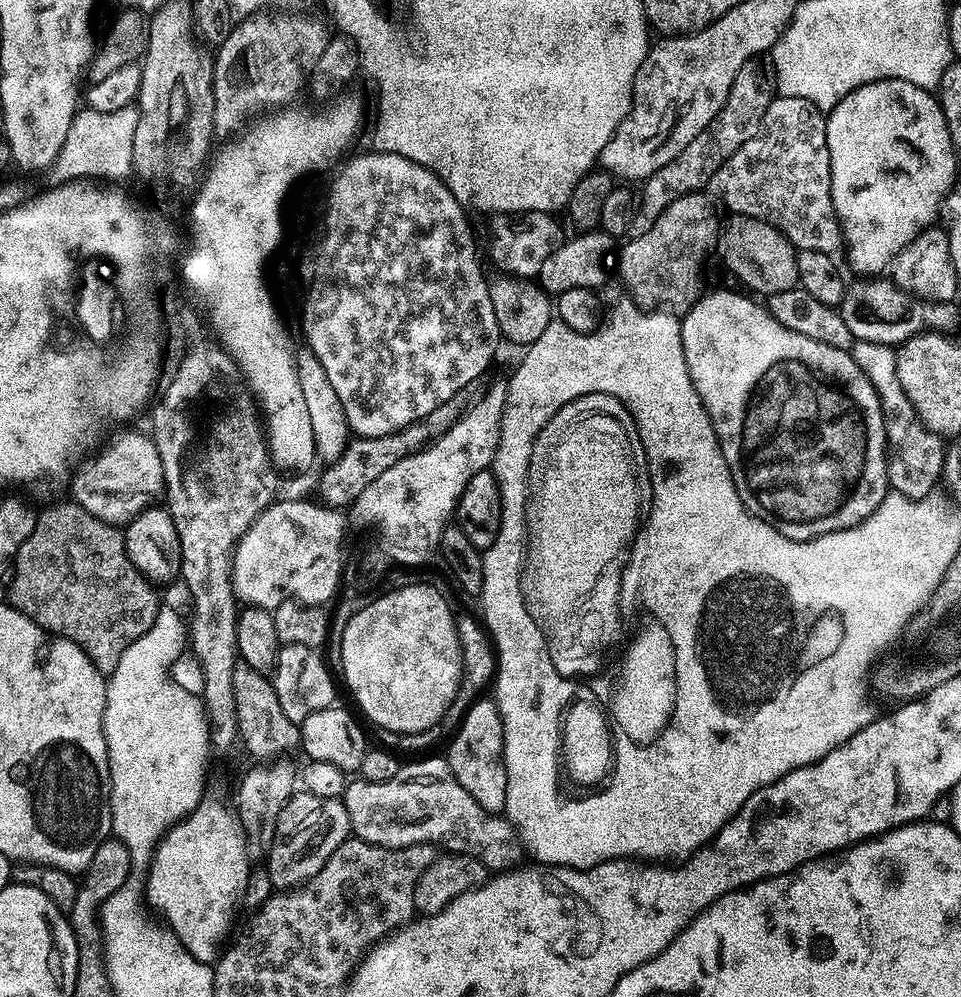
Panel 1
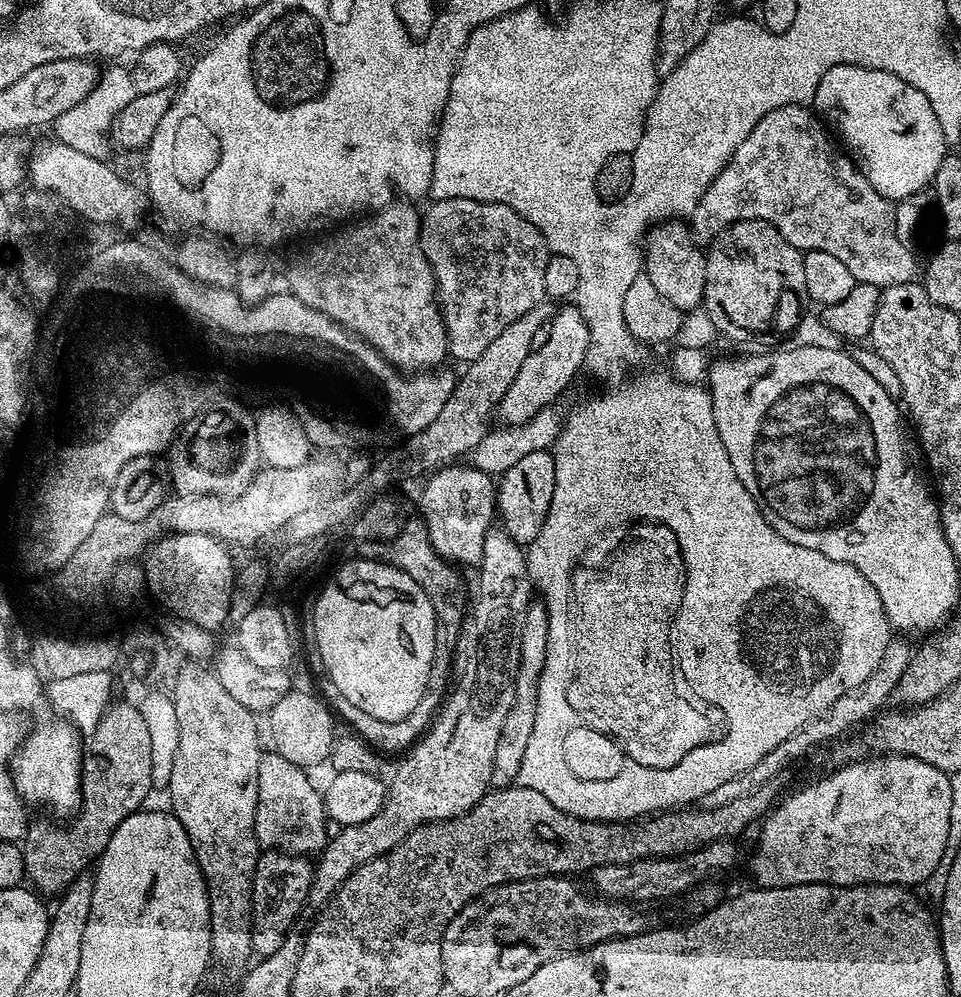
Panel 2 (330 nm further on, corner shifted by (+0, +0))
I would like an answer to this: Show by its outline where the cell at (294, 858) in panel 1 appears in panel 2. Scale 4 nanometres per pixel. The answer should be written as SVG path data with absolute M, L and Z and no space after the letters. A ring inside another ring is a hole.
M264 850L252 876L252 951L257 957L273 954L293 931L296 915L306 908L311 890L313 865L303 856Z

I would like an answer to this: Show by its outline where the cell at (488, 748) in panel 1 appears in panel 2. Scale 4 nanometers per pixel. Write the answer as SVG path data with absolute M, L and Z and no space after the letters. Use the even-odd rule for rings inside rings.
M529 603L522 634L524 637L516 675L514 706L510 706L510 714L506 714L506 723L502 726L501 737L498 738L492 788L506 788L517 783L518 770L522 770L522 758L526 755L526 746L530 746L530 733L534 731L534 714L538 710L538 682L548 659L548 611L543 603Z

